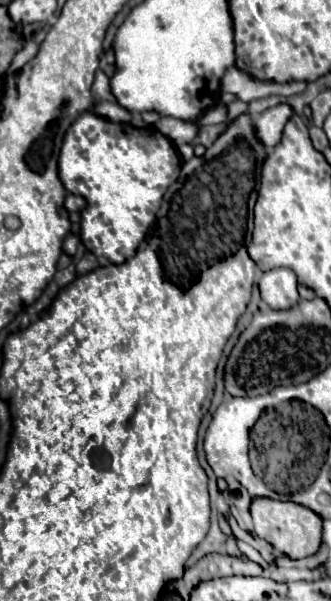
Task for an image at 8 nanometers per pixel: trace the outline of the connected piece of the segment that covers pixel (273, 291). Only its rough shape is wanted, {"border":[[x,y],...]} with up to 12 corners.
{"border":[[270,269],[258,291],[272,309],[298,303],[298,281],[290,269]]}

